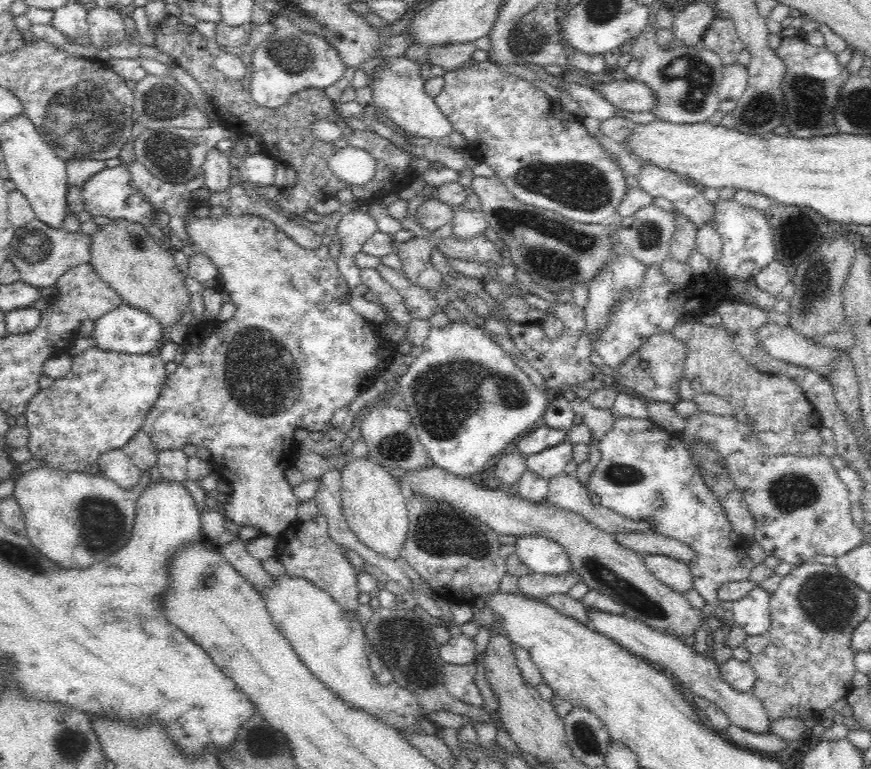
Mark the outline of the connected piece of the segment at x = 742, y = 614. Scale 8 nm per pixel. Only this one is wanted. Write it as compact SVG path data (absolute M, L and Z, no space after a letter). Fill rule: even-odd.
M755 587L745 598L736 602L721 602L719 607L724 612L729 610L734 615L734 625L742 628L748 636L761 636L768 633L771 626L771 617L769 616L769 601L771 595L762 587Z

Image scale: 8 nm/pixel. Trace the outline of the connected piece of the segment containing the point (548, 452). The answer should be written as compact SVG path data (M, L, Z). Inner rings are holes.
M564 440L538 454L528 455L525 458L527 469L547 480L554 478L554 476L564 473L566 465L572 462L574 446L571 442Z

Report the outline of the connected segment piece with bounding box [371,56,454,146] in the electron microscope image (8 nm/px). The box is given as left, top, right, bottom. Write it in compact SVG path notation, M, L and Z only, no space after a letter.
M394 57L394 60L387 59L386 70L377 68L374 78L372 78L372 92L374 98L372 106L384 111L388 117L396 123L406 133L418 138L426 138L431 141L432 146L447 144L450 135L454 132L448 118L444 117L435 99L427 96L424 91L425 80L420 74L421 65L416 60L408 57Z

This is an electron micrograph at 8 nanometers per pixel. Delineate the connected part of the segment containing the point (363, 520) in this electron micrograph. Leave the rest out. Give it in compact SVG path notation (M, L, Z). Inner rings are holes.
M368 452L366 456L348 460L341 468L340 476L343 513L349 527L355 531L360 542L374 552L400 560L400 548L406 540L409 518L407 497L400 488L398 477L384 468Z

